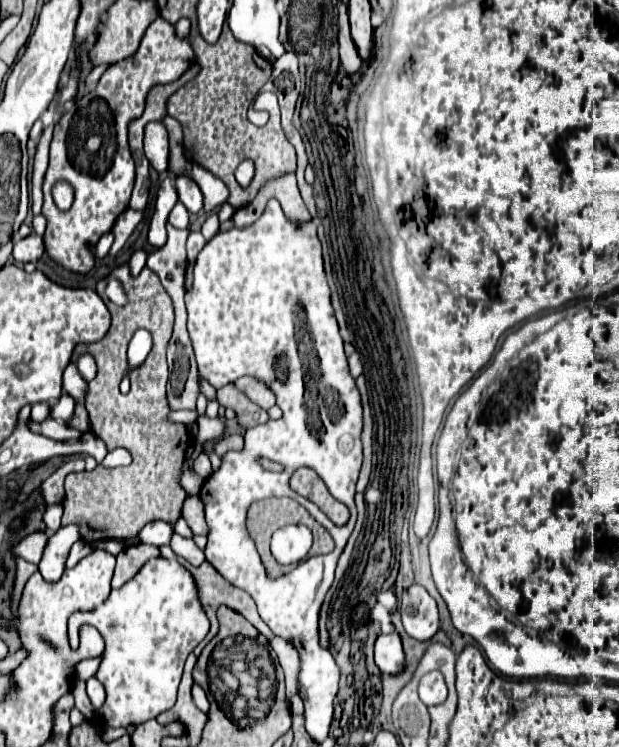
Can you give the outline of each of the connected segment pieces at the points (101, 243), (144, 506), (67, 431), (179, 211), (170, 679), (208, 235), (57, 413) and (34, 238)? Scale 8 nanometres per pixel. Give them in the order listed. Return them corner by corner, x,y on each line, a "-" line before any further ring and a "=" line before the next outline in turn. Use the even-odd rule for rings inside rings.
112,232
104,234
96,244
96,257
99,259
106,257
110,250
110,247
112,246
113,241
114,235
=
124,263
116,267
109,276
129,286
128,305
114,305
105,295
107,278
100,280
96,285
96,292
110,311
110,329
96,343
76,345
70,361
76,363
84,353
90,353
98,361
98,375
88,383
86,391
90,425
92,431
104,439
108,449
126,447
132,453
132,463
128,467
116,469
96,467
94,471
86,473
70,473
64,483
66,499
62,525
78,525
80,539
86,543
116,537
126,545
132,545
132,541
138,541
138,529
142,529
148,521
166,519
168,523
174,523
182,517
182,505
188,493
180,485
180,477
186,453
194,445
194,437
184,423
172,423
168,419
172,409
166,397
169,379
166,349
174,325
174,309
168,293
164,291
158,275
148,267
144,267
140,275
130,277
129,265
-
138,329
150,331
152,351
140,367
130,369
126,351
128,341
-
124,375
128,375
132,381
132,389
128,395
122,395
118,389
=
28,419
28,427
30,427
30,431
34,431
34,433
40,433
40,435
50,437
50,439
62,439
62,441
78,439
78,437
82,435
80,431
70,429
70,427
66,427
64,423
56,423
56,421
52,421
52,423
46,423
46,421
36,423
36,421
=
178,203
178,205
172,209
172,213
170,213
170,217
168,217
168,223
174,225
176,229
184,229
184,227
188,227
188,223
190,223
188,217
190,217
190,215
188,215
188,211
184,209
184,205
=
164,557
146,561
130,581
126,581
120,589
112,589
110,597
96,609
80,611
69,617
68,637
72,649
78,649
82,623
94,625
106,641
106,649
94,677
104,685
108,695
104,703
104,713
100,715
102,723
108,727
128,727
130,723
140,725
142,721
154,719
158,713
168,711
176,701
176,689
182,677
186,657
210,631
210,621
200,603
200,593
194,577
176,559
=
213,214
207,218
201,228
201,233
206,239
206,241
209,241
210,239
212,239
212,237
214,237
214,235
218,233
219,226
220,222
217,214
=
62,393
60,399
50,405
50,411
54,413
54,417
68,421
72,417
72,413
74,413
74,399
68,393
=
30,233
28,237
14,243
14,259
18,263
38,261
42,257
42,253
44,253
44,241
36,233

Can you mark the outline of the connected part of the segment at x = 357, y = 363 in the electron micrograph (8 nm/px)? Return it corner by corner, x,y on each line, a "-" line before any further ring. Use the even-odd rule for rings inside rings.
346,343
346,355
348,355
348,363
350,363
352,377
358,377
358,375
362,375
362,371
364,371
362,357
360,357
358,349
356,349
352,343

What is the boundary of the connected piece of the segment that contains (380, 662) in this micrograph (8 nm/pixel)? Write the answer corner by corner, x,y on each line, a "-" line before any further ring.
398,633
380,635
376,639
374,659
376,659
376,665
380,667
380,671
386,675
398,675
404,671
406,655
404,655
402,641
400,641

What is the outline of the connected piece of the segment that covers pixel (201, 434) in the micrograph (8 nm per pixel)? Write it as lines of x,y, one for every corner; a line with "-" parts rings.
200,417
198,421
198,443
212,443
212,441
218,441
226,435
226,425
224,425
224,419
206,419
206,417

